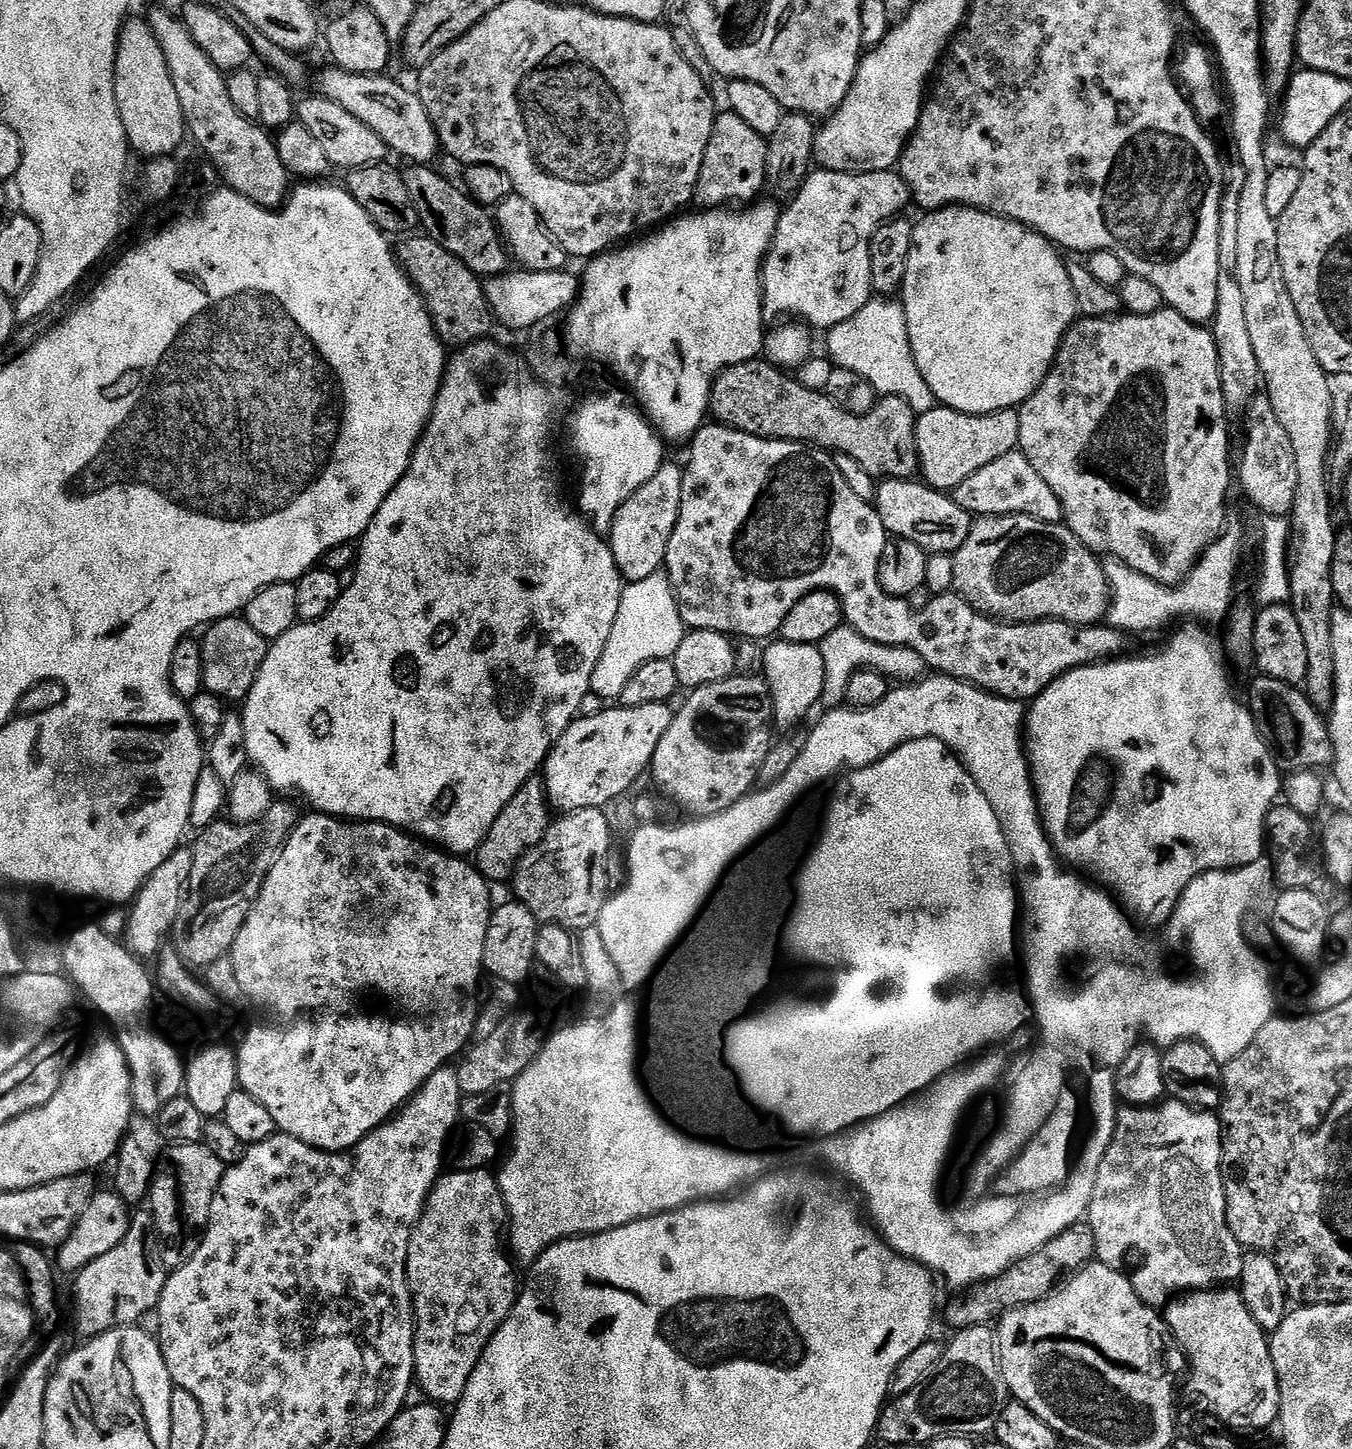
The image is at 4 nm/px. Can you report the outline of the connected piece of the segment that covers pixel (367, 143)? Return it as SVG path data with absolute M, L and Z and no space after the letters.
M313 94L305 100L301 99L296 105L296 120L302 126L306 126L306 130L310 130L314 138L318 138L318 142L322 142L329 165L336 167L337 164L338 167L344 168L343 170L351 170L382 164L389 159L386 142L382 142L382 138L378 138L378 134L374 134L374 130L370 130L366 122L358 122L354 114L342 110L342 106L338 106L338 102L330 98Z

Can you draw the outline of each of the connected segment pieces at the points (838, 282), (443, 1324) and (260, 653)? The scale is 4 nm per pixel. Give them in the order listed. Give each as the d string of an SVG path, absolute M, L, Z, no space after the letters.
M813 170L808 173L804 184L799 192L791 197L789 208L785 207L780 216L780 226L776 231L776 237L772 240L772 248L762 265L764 273L764 314L765 317L788 316L784 318L795 318L811 326L813 329L830 330L858 314L862 306L866 306L873 299L872 274L870 272L870 250L874 234L880 229L880 225L886 220L894 220L905 211L904 207L910 204L910 193L908 183L905 182L899 171L889 170L887 172L830 172L827 170Z
M465 1166L461 1172L445 1171L432 1188L424 1204L424 1213L412 1231L408 1247L406 1274L416 1311L416 1341L414 1362L415 1383L428 1391L427 1399L440 1406L454 1406L462 1398L470 1376L478 1366L484 1347L506 1322L520 1295L521 1281L516 1281L513 1257L506 1251L506 1229L510 1217L500 1181L488 1168Z
M240 614L227 616L217 620L215 624L207 625L204 634L204 640L202 639L202 651L204 654L203 691L213 692L214 695L225 702L231 702L231 700L243 702L247 700L250 690L263 668L263 663L266 662L270 647L269 641L264 640L262 634L258 634L258 630L254 630L254 626L250 626L250 622Z

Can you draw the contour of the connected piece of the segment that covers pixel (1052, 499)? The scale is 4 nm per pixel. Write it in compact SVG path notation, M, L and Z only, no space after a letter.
M1017 450L1010 454L1002 454L998 462L990 462L990 466L982 466L982 470L977 470L966 478L954 489L954 499L962 510L971 512L973 517L981 516L1033 516L1036 520L1041 520L1047 524L1059 524L1064 518L1064 507L1050 490L1046 478L1030 466L1030 462L1023 452Z

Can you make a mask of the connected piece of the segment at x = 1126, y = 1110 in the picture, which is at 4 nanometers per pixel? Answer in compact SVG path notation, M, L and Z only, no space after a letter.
M1183 1099L1157 1102L1149 1107L1124 1106L1117 1114L1116 1129L1105 1157L1098 1164L1098 1174L1094 1178L1094 1194L1090 1200L1087 1223L1094 1230L1096 1255L1099 1263L1111 1268L1119 1268L1130 1274L1136 1292L1153 1306L1164 1306L1173 1298L1185 1293L1228 1286L1239 1281L1243 1274L1245 1249L1236 1241L1228 1225L1228 1207L1226 1206L1226 1190L1224 1189L1224 1133L1222 1120L1215 1111L1203 1111Z

